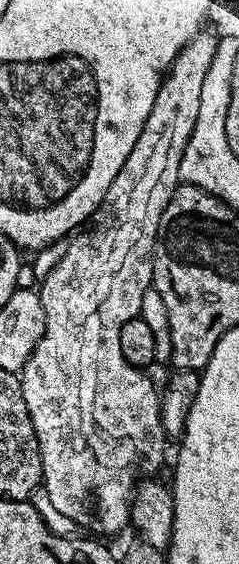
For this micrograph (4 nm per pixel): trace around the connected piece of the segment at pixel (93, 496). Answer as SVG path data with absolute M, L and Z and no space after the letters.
M208 31L199 32L195 35L195 39L191 39L191 43L187 43L187 47L183 47L179 51L179 55L173 61L173 66L170 67L168 73L165 75L165 80L162 81L161 86L159 87L159 95L155 95L155 107L151 107L151 115L147 115L147 123L143 123L143 131L139 131L139 139L135 139L135 147L131 147L131 155L127 155L127 163L123 163L123 167L119 171L119 175L115 175L115 183L111 183L111 187L107 191L107 195L103 199L103 203L96 211L94 211L93 216L89 218L84 228L72 234L71 240L68 242L70 245L66 247L65 254L63 254L62 257L54 263L53 270L46 275L45 282L39 286L41 302L43 303L43 311L45 312L45 330L39 339L39 343L35 347L35 351L27 359L24 369L22 369L19 374L22 383L23 398L26 399L27 410L30 411L31 423L34 424L35 435L38 439L39 454L42 456L42 482L45 490L45 496L49 498L50 505L54 509L55 513L65 516L67 520L73 521L77 527L80 527L82 530L88 531L93 535L101 535L97 533L117 533L124 527L124 525L128 526L130 524L131 510L133 508L133 495L139 482L142 479L148 478L150 475L156 474L153 472L155 472L156 469L165 461L165 444L167 444L167 438L163 431L163 423L161 422L161 395L158 386L156 384L153 386L152 379L147 375L149 374L148 372L137 369L135 366L131 366L127 363L126 359L124 359L123 354L119 349L119 331L122 330L123 323L127 323L128 320L131 320L131 318L140 314L141 308L143 307L143 291L150 289L153 284L153 249L157 245L159 219L163 215L163 211L167 207L167 203L171 200L173 194L177 192L180 175L180 160L183 159L184 148L187 147L188 140L191 139L192 129L195 127L195 121L199 112L199 99L201 99L202 96L203 79L206 78L207 71L210 70L211 61L215 57L218 38L217 33L208 33Z

